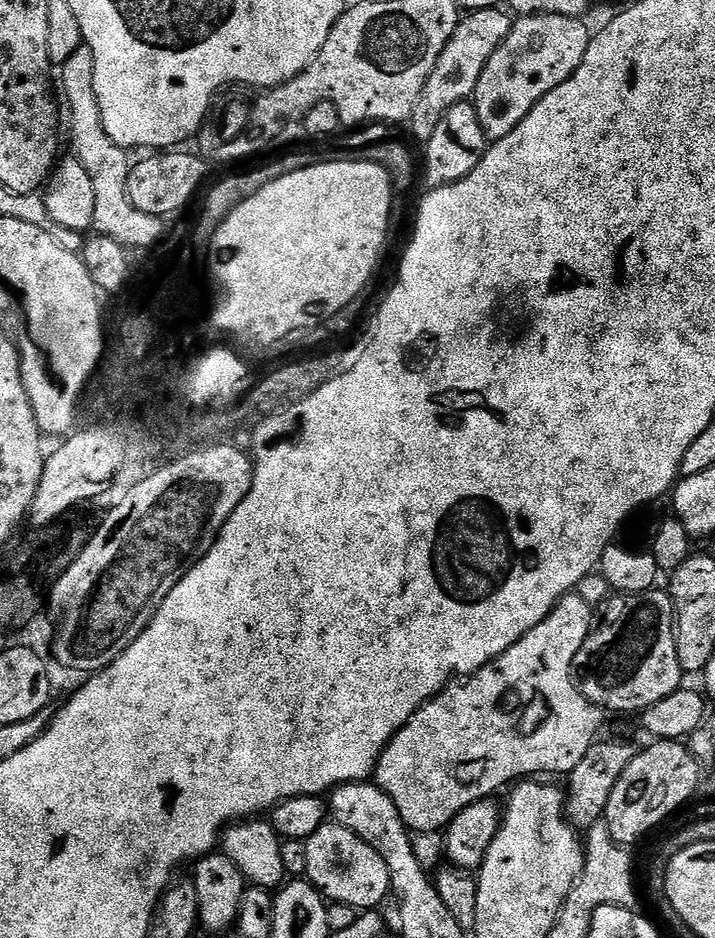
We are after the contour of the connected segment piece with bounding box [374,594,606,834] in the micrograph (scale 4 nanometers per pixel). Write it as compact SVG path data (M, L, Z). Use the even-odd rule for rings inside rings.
M575 594L564 596L554 606L552 613L542 622L538 622L538 626L534 626L534 630L530 630L530 634L526 634L518 642L514 642L514 646L510 646L510 650L506 650L499 658L491 660L489 664L482 666L477 672L473 672L463 682L449 683L448 687L442 689L433 700L424 703L410 718L410 722L406 722L406 726L402 726L402 730L398 730L398 734L394 734L394 738L384 747L384 752L376 764L374 783L387 794L390 802L394 802L394 806L398 806L398 814L402 814L402 822L409 830L419 834L419 832L436 832L439 828L440 831L447 829L459 812L466 810L474 802L495 797L497 795L495 792L499 788L507 789L525 778L535 777L532 776L535 772L571 774L574 766L578 766L578 762L582 762L582 758L586 758L586 750L590 750L590 746L597 743L598 737L601 735L601 733L599 734L600 727L604 724L606 712L596 704L591 704L577 688L575 680L572 679L572 666L576 663L578 650L582 650L593 627L594 609L586 602L582 602L580 596Z

